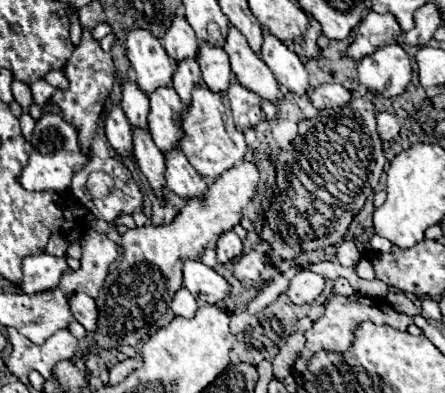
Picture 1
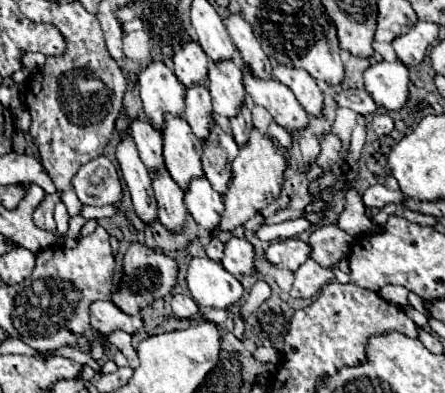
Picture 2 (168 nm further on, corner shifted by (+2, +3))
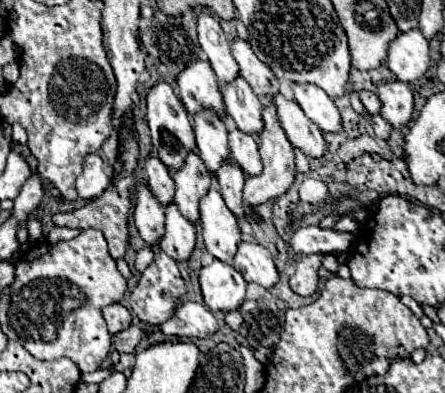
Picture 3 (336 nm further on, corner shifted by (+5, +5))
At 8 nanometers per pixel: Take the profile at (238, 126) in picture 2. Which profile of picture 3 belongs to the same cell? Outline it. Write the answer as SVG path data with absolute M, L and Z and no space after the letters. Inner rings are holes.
M239 129L229 133L229 149L231 149L231 159L241 167L241 171L249 175L259 175L263 171L263 163L257 151L257 143L251 135L241 133Z

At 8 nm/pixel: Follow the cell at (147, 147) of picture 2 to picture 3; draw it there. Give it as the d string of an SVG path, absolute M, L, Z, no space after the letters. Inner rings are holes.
M155 153L149 155L149 159L145 163L145 173L147 173L149 189L155 195L155 199L159 201L159 205L161 207L169 205L175 195L175 181L171 179L167 167L163 167L163 163L159 163L159 157Z

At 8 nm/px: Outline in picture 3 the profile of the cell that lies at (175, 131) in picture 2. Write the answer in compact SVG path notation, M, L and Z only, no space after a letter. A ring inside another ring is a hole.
M197 153L187 157L185 167L173 175L173 181L177 185L175 205L179 207L181 215L191 223L199 221L199 201L211 189L211 177Z

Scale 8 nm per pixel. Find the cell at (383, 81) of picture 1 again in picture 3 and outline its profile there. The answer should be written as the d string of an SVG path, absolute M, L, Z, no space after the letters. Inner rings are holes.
M387 81L379 83L377 95L383 101L381 117L395 129L403 129L413 115L413 93L407 83Z

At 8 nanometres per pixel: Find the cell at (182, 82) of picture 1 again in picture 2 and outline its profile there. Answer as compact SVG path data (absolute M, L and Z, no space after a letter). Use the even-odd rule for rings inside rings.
M194 83L194 85L186 87L186 95L184 95L184 117L190 123L190 127L194 129L194 135L198 139L206 139L210 117L212 117L210 105L212 105L210 91L204 85Z

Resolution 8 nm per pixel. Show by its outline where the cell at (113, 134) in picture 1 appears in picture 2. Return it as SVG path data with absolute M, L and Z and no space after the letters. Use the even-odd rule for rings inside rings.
M124 135L116 145L116 159L122 169L122 177L130 189L138 217L146 223L152 223L156 219L156 201L154 191L150 187L150 173L142 165L142 159L130 135Z

